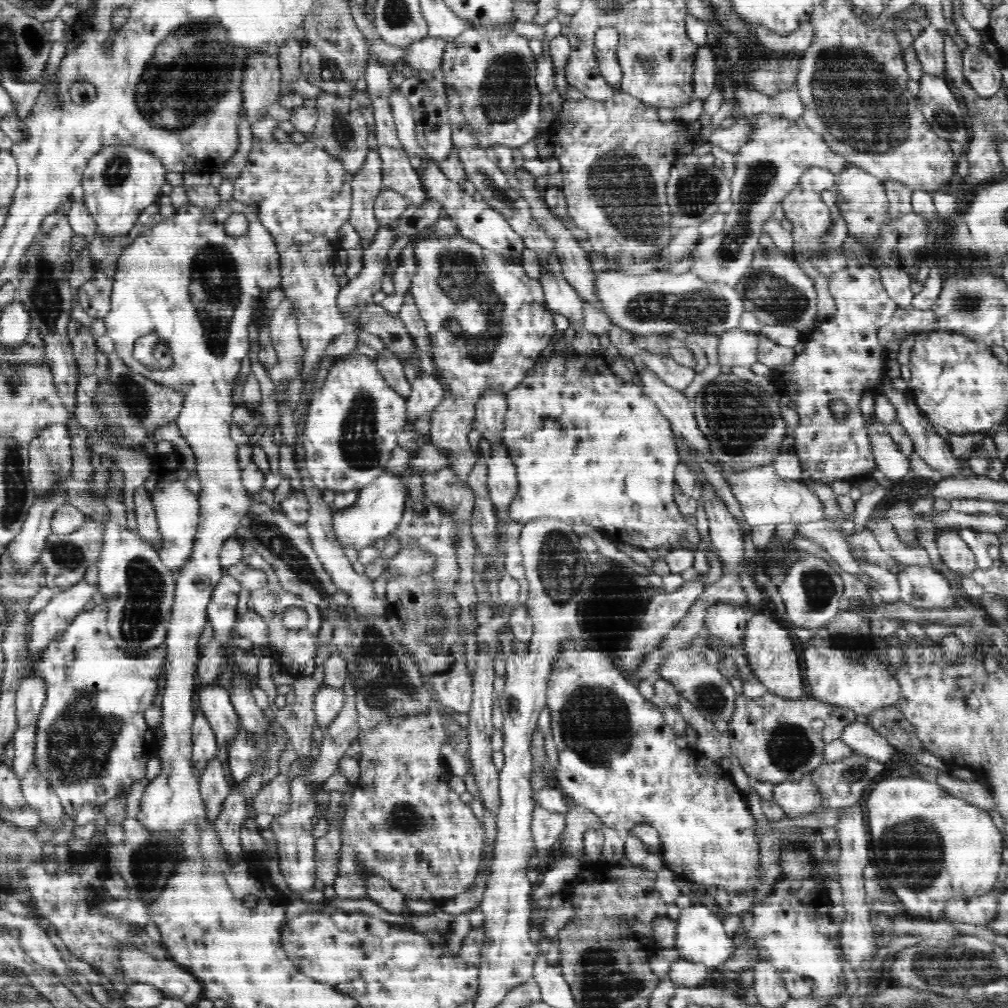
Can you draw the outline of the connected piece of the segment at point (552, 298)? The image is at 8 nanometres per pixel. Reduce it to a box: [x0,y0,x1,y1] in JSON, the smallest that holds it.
[540,260,583,330]

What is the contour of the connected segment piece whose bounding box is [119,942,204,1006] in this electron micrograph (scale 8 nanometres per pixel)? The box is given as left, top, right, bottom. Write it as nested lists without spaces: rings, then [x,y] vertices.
[[[128,942],[128,944],[120,944],[119,950],[119,965],[125,980],[128,984],[151,984],[158,990],[161,990],[166,997],[175,998],[176,1000],[182,1000],[191,1006],[196,1004],[200,998],[204,998],[203,986],[198,984],[198,979],[195,976],[190,976],[190,972],[184,970],[182,967],[178,968],[176,963],[170,960],[158,960],[154,956],[138,948]]]

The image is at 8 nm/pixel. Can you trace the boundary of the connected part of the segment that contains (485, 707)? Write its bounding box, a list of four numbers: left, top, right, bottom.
[467,646,500,816]

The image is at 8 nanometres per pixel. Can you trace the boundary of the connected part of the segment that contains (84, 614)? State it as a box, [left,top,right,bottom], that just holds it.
[34,604,167,816]

